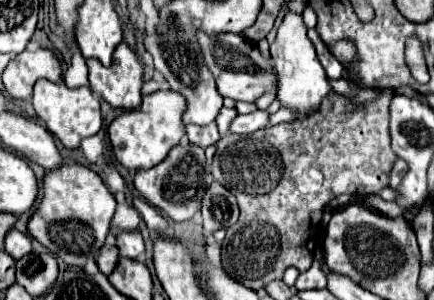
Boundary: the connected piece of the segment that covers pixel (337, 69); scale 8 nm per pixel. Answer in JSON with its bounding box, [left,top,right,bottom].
[308,29,344,79]

